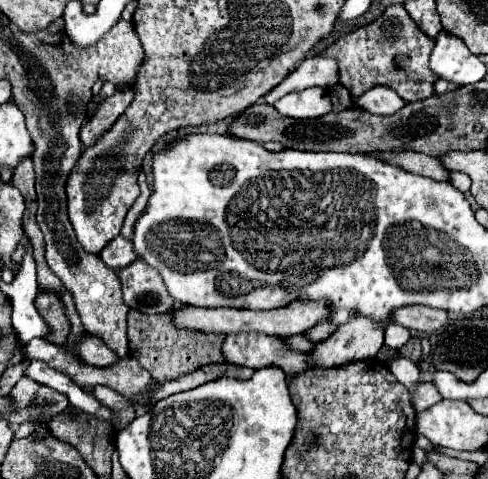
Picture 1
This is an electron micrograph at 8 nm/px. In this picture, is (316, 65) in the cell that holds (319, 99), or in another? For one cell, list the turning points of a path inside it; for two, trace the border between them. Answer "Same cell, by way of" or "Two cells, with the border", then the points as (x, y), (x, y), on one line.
Two cells, with the border (273, 105), (277, 100), (279, 100), (279, 98), (282, 98), (285, 94), (294, 91), (301, 91), (305, 88), (312, 88), (315, 86), (330, 89)

